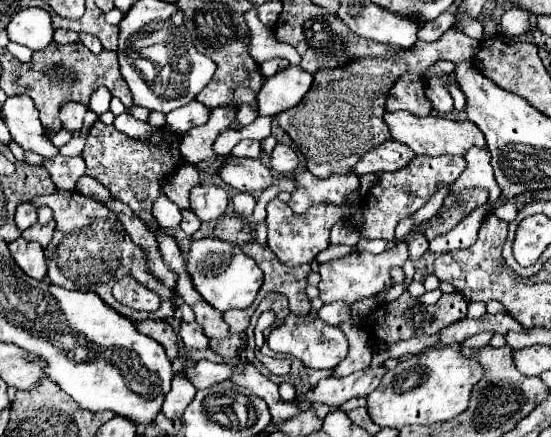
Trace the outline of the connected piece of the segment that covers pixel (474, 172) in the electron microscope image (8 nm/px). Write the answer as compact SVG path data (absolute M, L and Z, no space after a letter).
M471 148L465 154L465 160L467 160L467 168L459 176L459 180L451 186L449 194L457 194L465 188L483 188L483 190L489 190L489 202L495 202L501 190L493 178L491 154L483 148Z

